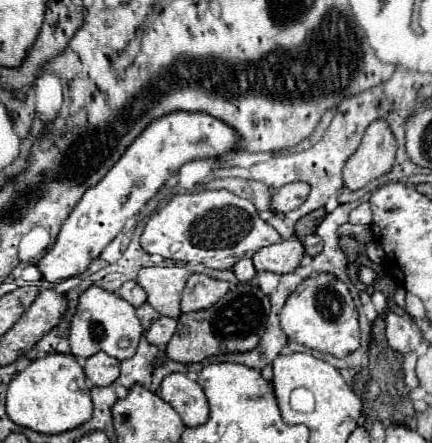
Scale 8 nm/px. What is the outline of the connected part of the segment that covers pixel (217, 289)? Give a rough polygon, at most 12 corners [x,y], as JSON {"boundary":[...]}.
{"boundary":[[190,275],[182,313],[208,309],[228,291],[226,281]]}

